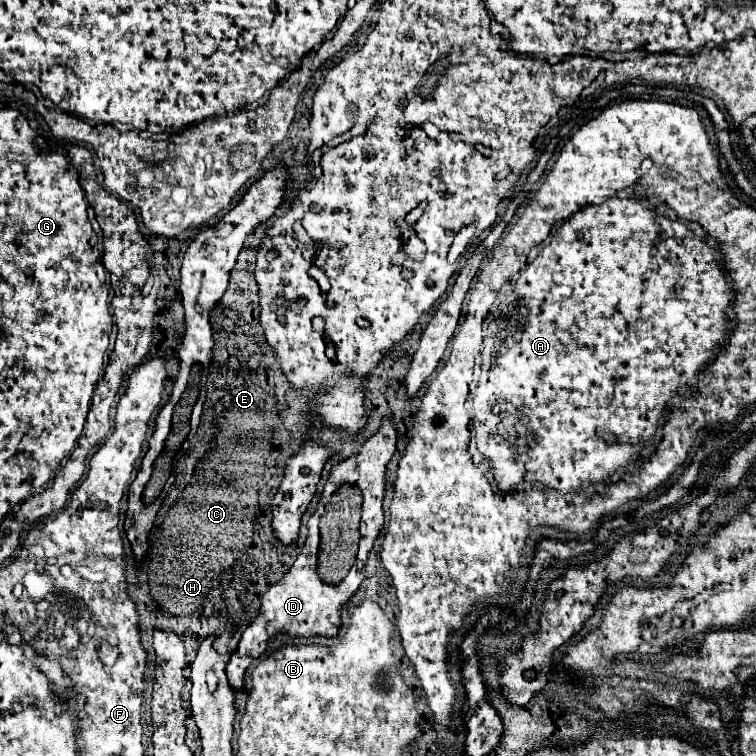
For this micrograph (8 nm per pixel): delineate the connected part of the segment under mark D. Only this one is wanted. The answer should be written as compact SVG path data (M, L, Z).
M304 545L297 561L283 576L283 580L273 584L263 594L261 612L243 632L237 650L233 652L231 662L227 666L227 678L233 690L243 690L243 678L251 664L251 658L257 660L259 656L263 656L269 642L277 634L287 634L293 638L313 638L313 636L335 638L339 634L341 610L347 604L347 600L359 589L363 580L359 577L354 579L352 576L346 576L338 585L323 584L317 576L318 545L314 549L312 547Z

